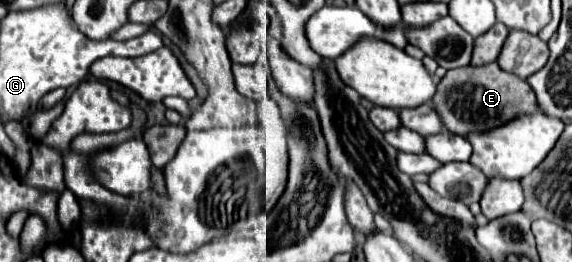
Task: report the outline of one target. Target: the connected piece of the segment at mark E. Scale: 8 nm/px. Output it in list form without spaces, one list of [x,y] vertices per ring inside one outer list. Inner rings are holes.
[[[497,63],[481,65],[481,67],[459,67],[447,71],[447,75],[437,85],[437,95],[433,97],[433,107],[441,113],[445,127],[455,135],[469,133],[485,133],[497,129],[519,115],[537,113],[537,97],[527,81],[517,77],[515,73],[503,71]]]

